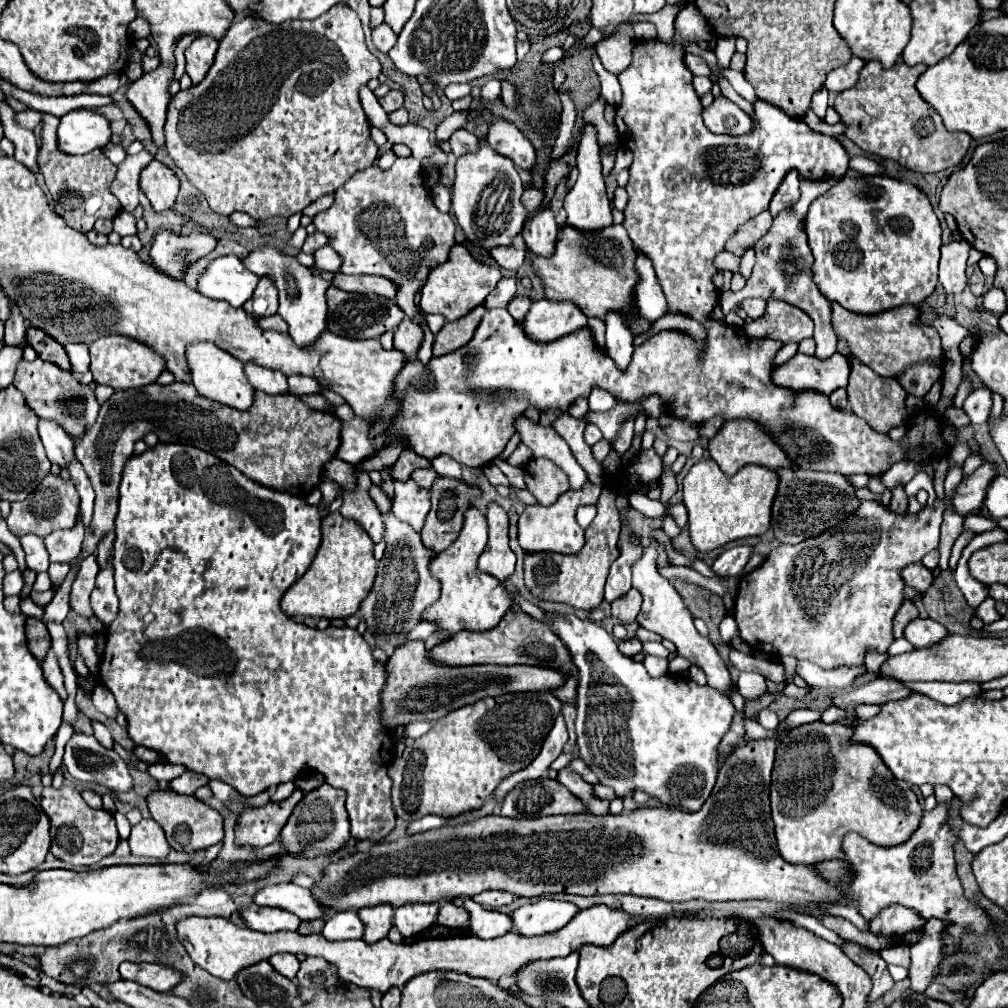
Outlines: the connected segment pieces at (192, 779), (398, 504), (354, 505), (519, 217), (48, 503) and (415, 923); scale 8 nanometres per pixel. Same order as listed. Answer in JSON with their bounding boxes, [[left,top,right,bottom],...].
[[168,770,208,794],[392,478,430,532],[340,470,384,542],[452,136,524,248],[6,474,78,536],[394,902,438,938]]

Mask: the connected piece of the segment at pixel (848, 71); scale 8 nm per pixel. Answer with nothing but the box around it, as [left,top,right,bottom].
[824,56,866,92]

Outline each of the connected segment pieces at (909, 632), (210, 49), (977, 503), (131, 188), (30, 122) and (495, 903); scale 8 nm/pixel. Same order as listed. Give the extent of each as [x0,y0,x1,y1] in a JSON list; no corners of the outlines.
[[904,618,948,648],[186,36,218,84],[952,462,998,516],[112,150,152,212],[16,108,42,130],[472,890,514,908]]

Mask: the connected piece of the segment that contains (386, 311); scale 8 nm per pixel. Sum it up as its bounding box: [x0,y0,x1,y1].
[328,288,402,338]

